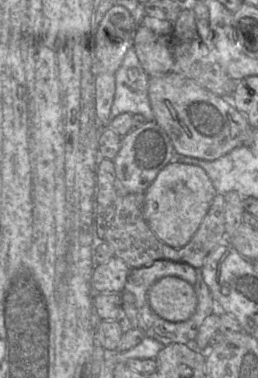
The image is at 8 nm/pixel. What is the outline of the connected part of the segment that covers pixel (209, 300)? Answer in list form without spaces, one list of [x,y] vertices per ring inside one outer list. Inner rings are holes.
[[[166,259],[157,260],[149,266],[131,269],[125,287],[120,294],[122,298],[123,311],[130,320],[133,327],[142,331],[145,336],[162,343],[164,346],[169,344],[187,345],[189,341],[195,340],[199,328],[205,318],[218,310],[210,289],[201,276],[200,270],[186,263],[175,262]],[[167,276],[181,278],[192,285],[195,290],[197,295],[197,306],[193,315],[186,321],[167,321],[157,315],[149,303],[149,289],[155,282]]]

